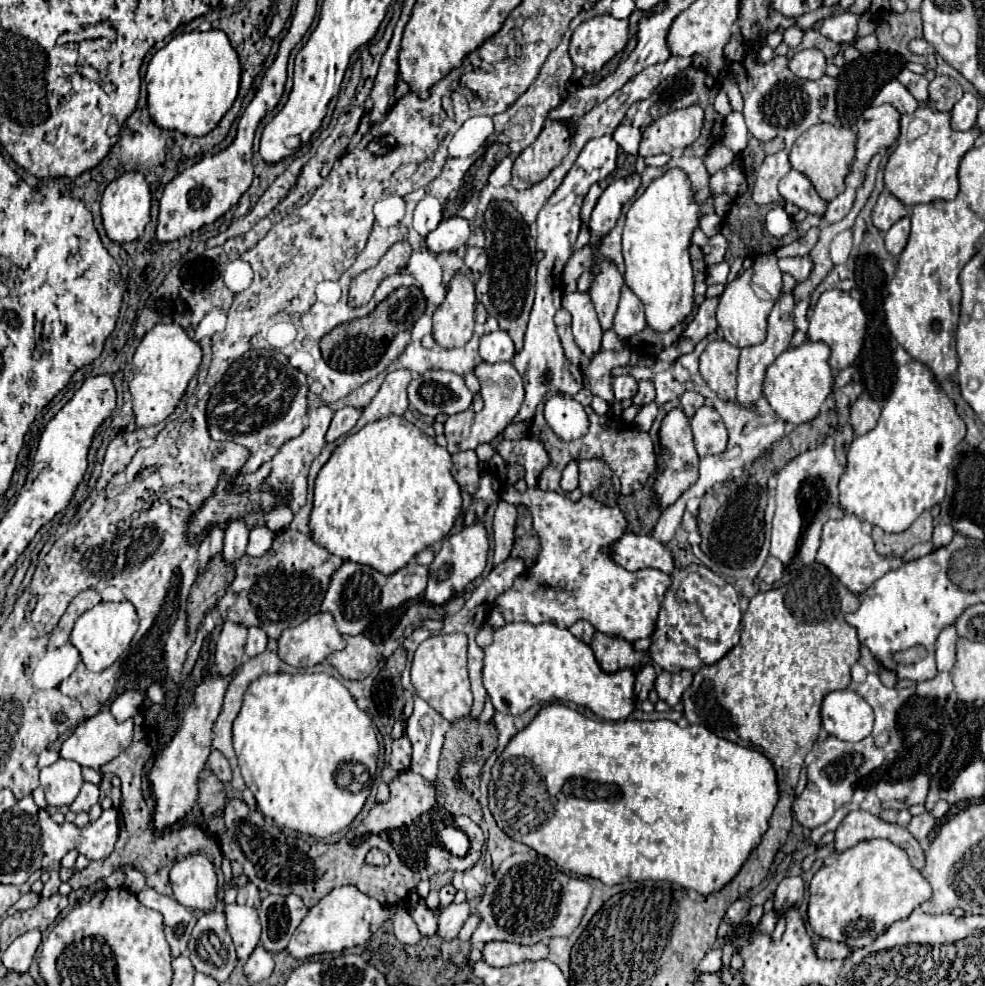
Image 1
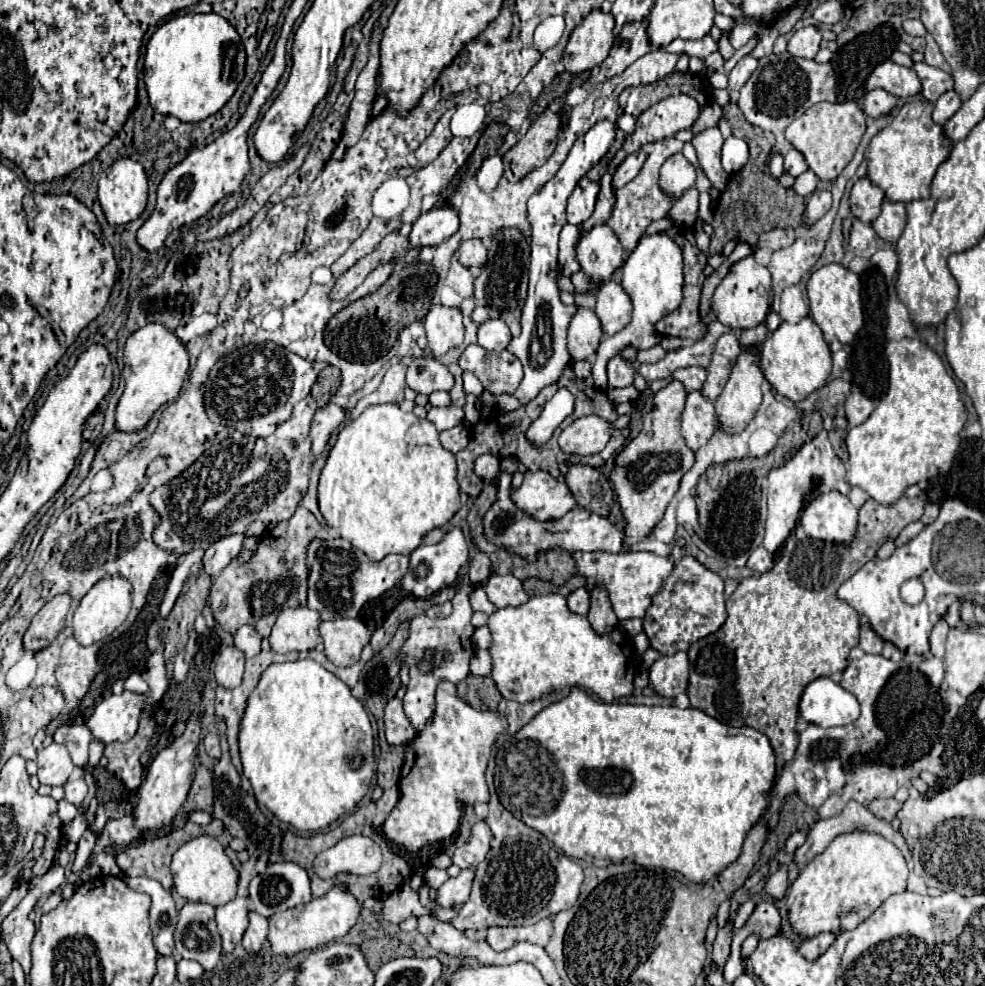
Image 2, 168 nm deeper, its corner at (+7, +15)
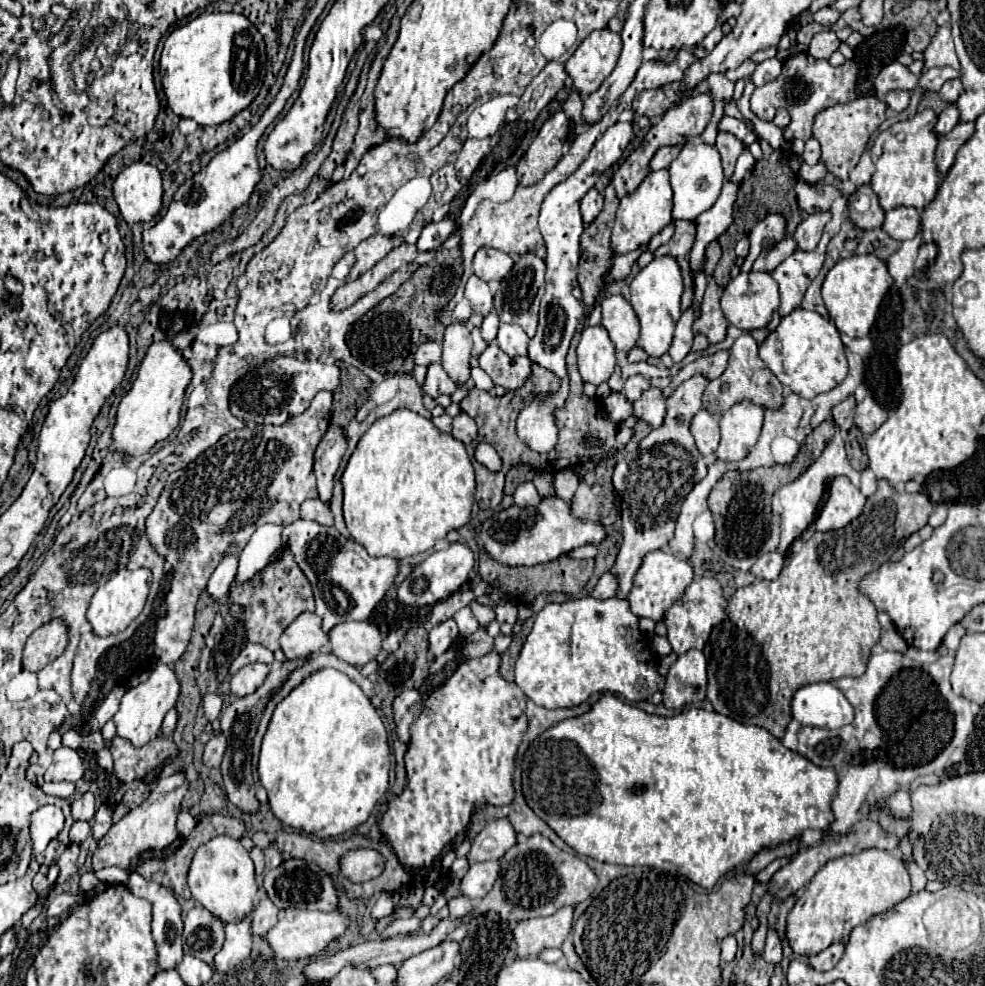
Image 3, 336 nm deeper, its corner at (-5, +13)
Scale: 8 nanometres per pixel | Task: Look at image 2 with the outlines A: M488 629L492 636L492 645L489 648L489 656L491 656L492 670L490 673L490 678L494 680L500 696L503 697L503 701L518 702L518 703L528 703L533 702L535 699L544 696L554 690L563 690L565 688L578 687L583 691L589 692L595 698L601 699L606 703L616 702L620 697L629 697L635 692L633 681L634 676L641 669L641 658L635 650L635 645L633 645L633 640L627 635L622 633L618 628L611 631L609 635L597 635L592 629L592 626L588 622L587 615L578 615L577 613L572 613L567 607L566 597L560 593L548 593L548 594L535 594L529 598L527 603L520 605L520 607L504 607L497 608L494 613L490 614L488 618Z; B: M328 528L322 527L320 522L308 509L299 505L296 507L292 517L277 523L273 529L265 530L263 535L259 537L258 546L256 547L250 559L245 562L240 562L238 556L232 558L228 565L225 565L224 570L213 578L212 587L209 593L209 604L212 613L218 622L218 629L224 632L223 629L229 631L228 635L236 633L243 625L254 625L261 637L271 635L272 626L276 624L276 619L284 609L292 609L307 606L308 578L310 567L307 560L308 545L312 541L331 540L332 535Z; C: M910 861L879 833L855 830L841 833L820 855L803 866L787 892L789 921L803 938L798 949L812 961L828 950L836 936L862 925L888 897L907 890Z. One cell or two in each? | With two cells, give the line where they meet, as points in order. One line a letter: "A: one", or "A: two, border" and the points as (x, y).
A: one
B: one
C: two, border (837, 935), (834, 932), (822, 931), (813, 936), (803, 938)

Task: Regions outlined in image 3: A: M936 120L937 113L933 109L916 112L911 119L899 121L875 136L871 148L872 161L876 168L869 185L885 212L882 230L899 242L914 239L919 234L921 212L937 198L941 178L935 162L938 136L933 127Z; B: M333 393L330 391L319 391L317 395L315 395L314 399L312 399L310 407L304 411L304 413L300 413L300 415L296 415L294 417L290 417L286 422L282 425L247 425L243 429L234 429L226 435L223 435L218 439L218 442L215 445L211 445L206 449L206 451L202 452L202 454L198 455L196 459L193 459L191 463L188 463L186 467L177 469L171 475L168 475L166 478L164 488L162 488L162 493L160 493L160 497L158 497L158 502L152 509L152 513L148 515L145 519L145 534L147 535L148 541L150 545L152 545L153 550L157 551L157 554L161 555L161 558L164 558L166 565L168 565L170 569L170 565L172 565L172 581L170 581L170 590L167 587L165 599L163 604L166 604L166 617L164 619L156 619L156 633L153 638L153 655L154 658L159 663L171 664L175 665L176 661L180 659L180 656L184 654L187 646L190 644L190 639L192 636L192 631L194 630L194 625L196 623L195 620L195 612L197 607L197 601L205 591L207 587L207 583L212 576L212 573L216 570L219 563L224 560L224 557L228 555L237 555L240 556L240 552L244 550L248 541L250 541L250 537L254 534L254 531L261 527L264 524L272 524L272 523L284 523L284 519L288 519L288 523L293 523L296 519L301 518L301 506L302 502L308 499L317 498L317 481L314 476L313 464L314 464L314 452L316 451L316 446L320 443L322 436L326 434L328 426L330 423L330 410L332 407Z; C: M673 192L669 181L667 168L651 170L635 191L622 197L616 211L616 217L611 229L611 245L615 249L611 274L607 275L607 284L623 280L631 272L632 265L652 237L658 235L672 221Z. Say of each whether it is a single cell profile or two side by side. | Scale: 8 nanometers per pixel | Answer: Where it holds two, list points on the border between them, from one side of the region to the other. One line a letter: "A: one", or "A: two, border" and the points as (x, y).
A: two, border (885, 212), (900, 205), (914, 206), (920, 212)
B: one
C: two, border (643, 249), (629, 252), (615, 254)

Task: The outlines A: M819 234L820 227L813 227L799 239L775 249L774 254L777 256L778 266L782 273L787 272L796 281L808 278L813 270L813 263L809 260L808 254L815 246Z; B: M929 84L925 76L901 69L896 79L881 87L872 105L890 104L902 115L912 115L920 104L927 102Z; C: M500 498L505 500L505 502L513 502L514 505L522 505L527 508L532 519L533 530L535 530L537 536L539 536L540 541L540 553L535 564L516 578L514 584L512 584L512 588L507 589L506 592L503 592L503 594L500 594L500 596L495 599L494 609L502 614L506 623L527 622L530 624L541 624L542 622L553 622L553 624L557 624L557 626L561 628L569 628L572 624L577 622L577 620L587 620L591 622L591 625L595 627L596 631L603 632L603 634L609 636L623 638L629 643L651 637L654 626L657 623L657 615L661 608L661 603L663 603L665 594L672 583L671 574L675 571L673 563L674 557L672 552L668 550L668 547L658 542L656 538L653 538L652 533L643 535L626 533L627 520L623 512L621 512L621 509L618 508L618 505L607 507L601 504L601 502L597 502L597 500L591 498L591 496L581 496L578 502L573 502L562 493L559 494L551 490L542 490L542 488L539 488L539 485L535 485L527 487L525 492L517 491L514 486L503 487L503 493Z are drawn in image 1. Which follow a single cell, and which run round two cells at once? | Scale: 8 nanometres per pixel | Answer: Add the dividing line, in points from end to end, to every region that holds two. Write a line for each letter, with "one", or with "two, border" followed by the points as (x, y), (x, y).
A: two, border (807, 257), (789, 256), (778, 259)
B: two, border (896, 79), (908, 91), (921, 103)
C: two, border (625, 533), (608, 547), (610, 556), (617, 563), (630, 571), (653, 567), (670, 574)

